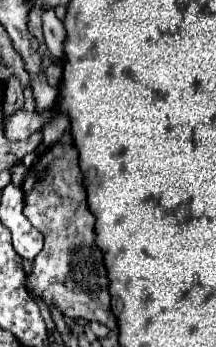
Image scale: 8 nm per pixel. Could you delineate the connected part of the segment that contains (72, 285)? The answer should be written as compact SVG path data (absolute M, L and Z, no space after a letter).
M61 142L51 144L29 168L23 180L23 192L23 214L45 236L45 246L35 256L33 270L27 276L29 292L43 300L47 308L59 308L63 316L97 320L109 330L115 330L117 322L111 314L107 270L103 254L95 246L95 218L87 208L83 174L77 164L75 146Z

